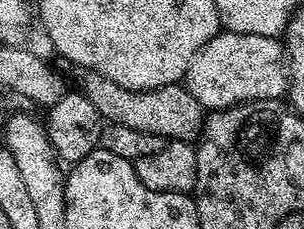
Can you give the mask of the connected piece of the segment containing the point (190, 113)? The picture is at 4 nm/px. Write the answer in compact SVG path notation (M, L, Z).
M90 72L85 77L86 98L96 104L96 112L100 112L106 122L124 124L128 128L149 132L152 136L160 136L171 142L193 143L203 133L204 107L192 97L185 85L157 86L155 90L129 90L127 86L116 84L103 74Z

